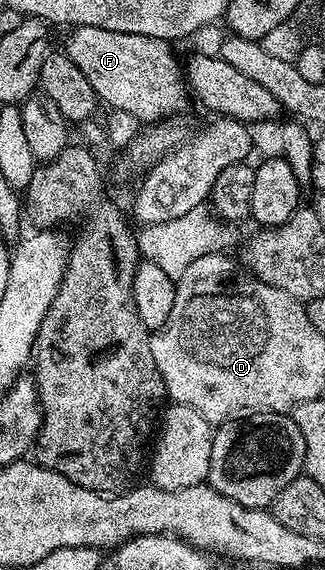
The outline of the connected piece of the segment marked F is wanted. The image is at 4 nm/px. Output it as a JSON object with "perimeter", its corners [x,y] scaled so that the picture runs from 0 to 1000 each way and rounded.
{"perimeter":[[[228,47],[209,58],[197,95],[243,114],[255,135],[268,135],[280,156],[292,156],[320,186],[326,181],[348,195],[397,198],[446,219],[529,211],[554,204],[545,202],[554,195],[578,191],[585,175],[563,137],[563,111],[554,102],[545,105],[523,70],[302,47]]]}

